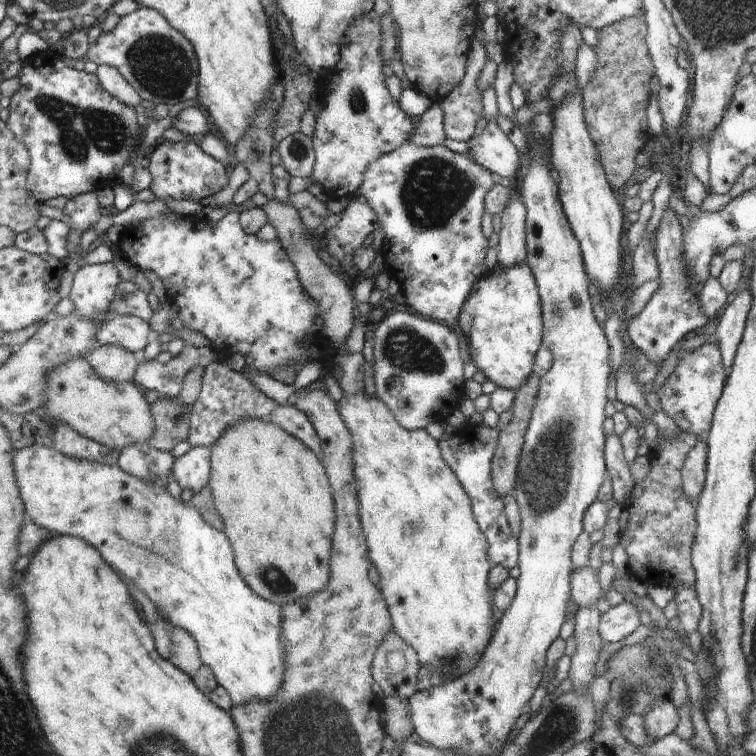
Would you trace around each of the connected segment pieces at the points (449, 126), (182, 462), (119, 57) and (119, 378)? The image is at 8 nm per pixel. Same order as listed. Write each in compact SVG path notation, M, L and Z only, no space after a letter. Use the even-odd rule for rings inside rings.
M475 37L472 40L471 48L467 55L463 80L460 82L460 85L457 85L456 88L452 90L452 92L439 100L440 110L442 110L444 116L444 131L449 140L466 141L472 139L475 136L478 120L484 116L482 96L477 83L482 69L486 64L486 56L487 51L485 50L485 46Z
M192 446L187 454L174 462L172 480L176 480L182 489L200 492L209 485L211 452L210 447Z
M141 7L127 16L122 16L114 30L102 32L95 43L88 44L88 52L85 56L97 65L116 68L126 78L126 82L138 92L142 101L148 100L154 105L165 104L170 108L178 102L186 102L198 97L199 67L192 44L180 32L176 32L160 12L152 8Z
M106 344L88 354L87 362L100 380L112 384L134 382L138 360L120 344Z

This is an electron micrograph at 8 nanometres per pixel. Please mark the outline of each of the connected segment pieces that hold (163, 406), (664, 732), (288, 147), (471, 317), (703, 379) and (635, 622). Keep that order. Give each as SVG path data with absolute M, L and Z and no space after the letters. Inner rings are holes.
M160 397L149 404L149 412L154 422L154 434L147 443L151 448L171 453L180 442L189 438L189 416L178 399Z
M670 700L655 705L643 717L644 728L655 741L674 733L679 722L679 712Z
M302 132L287 136L277 148L282 159L281 165L292 177L310 178L315 164L312 138Z
M519 263L512 268L496 268L487 271L476 282L472 294L464 302L464 308L456 322L459 335L466 336L472 362L480 371L484 372L488 381L498 387L516 391L532 376L535 358L542 345L544 334L544 320L542 320L542 304L540 294L532 270L525 264Z
M704 344L694 352L688 352L684 360L679 360L676 369L664 382L656 394L660 398L662 411L666 412L684 432L705 437L710 431L718 400L722 397L727 373L722 364L722 356L716 344Z
M626 601L601 614L600 624L598 624L602 639L605 643L612 642L612 644L630 636L640 625L638 608Z

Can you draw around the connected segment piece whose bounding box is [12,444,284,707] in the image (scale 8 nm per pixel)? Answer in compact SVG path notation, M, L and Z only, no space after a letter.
M40 444L15 448L15 451L12 468L27 521L54 534L84 540L96 548L116 572L134 580L134 586L148 596L162 618L196 640L201 662L212 670L217 684L229 694L232 707L244 706L250 700L272 700L272 696L280 692L284 684L281 607L260 598L246 586L223 532L204 522L190 502L182 504L174 499L166 486L150 486L126 474L117 464L74 460Z

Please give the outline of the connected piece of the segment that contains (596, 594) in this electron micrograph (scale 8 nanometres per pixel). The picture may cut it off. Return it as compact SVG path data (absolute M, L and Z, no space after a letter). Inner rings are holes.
M588 565L572 569L572 601L577 608L596 608L598 600L607 593L607 587L598 581L596 572Z

